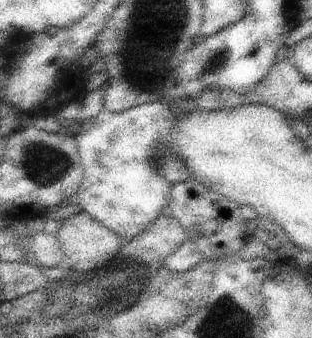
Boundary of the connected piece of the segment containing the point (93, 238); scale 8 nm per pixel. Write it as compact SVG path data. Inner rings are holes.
M83 210L76 215L71 215L69 219L64 219L62 222L63 225L59 227L59 231L56 231L56 233L61 239L68 267L76 270L77 274L98 270L99 267L107 265L111 259L115 259L115 255L119 253L119 249L123 247L125 242L112 229L105 227Z

